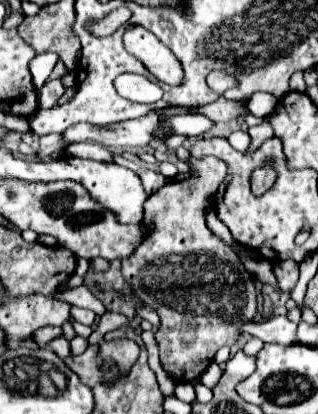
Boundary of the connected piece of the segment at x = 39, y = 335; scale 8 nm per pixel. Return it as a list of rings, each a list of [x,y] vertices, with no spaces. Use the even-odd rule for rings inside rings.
[[[40,328],[36,334],[34,334],[34,340],[40,344],[40,346],[46,346],[52,338],[60,336],[62,330],[60,328]]]

